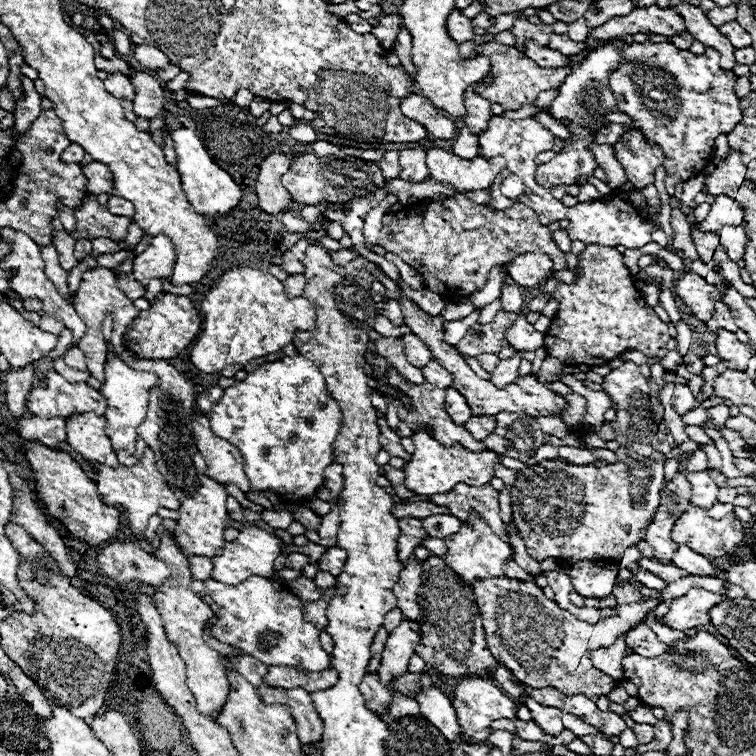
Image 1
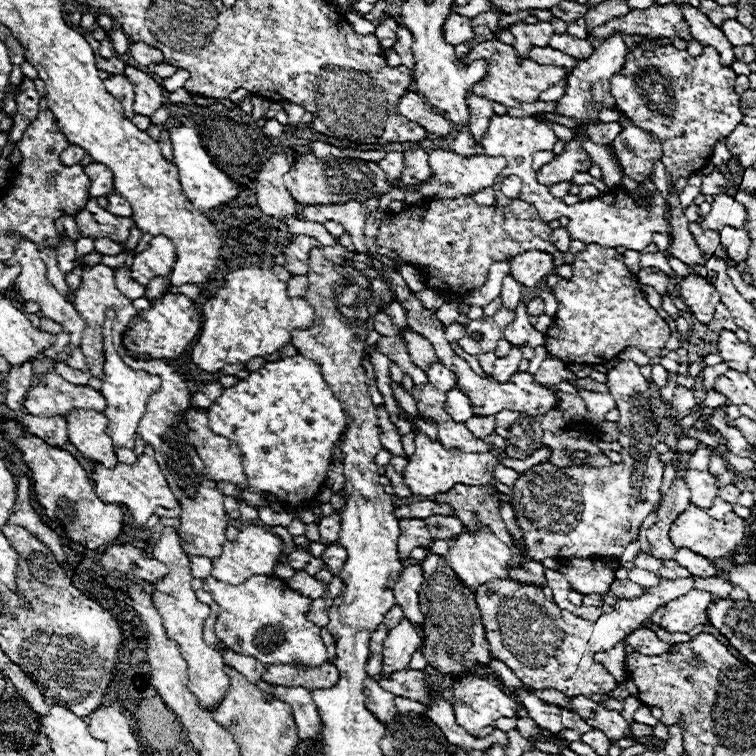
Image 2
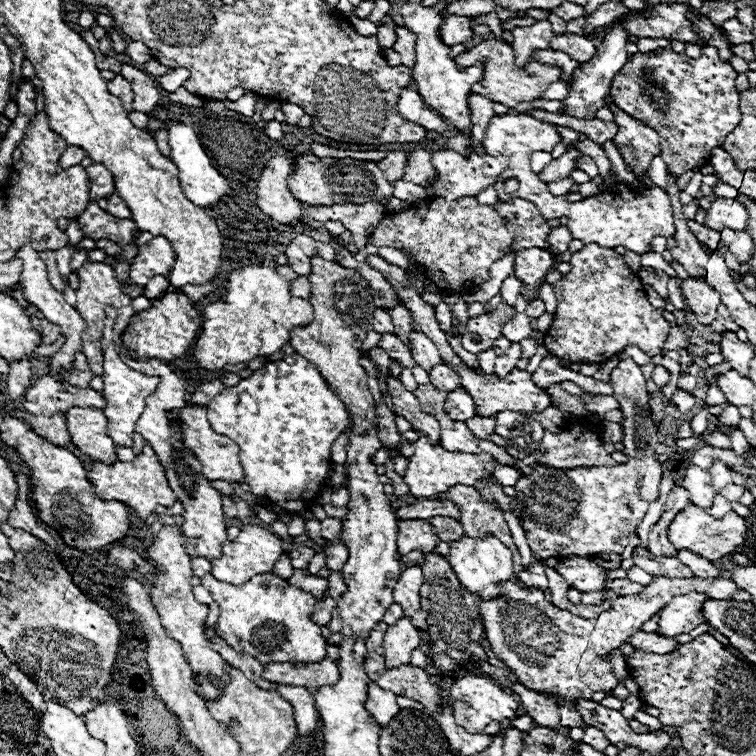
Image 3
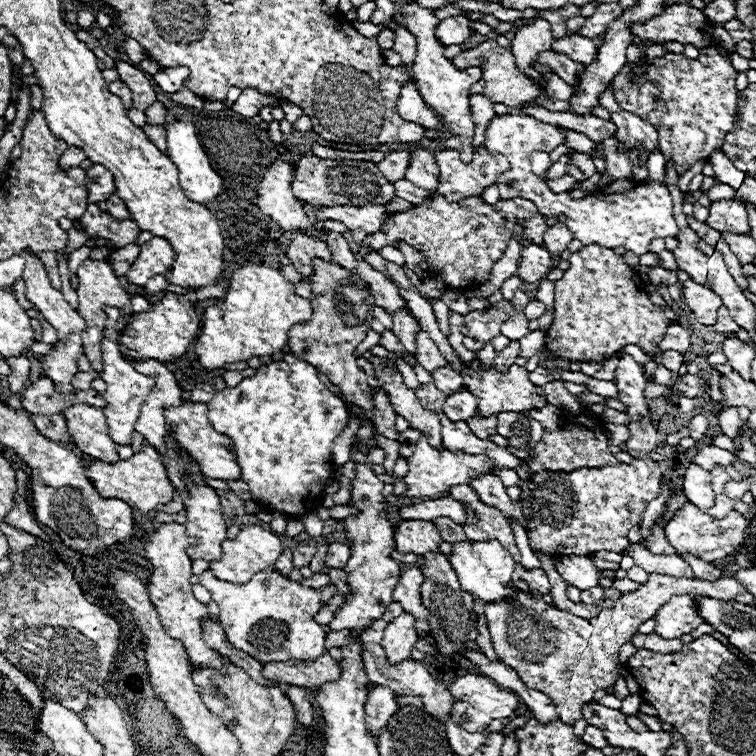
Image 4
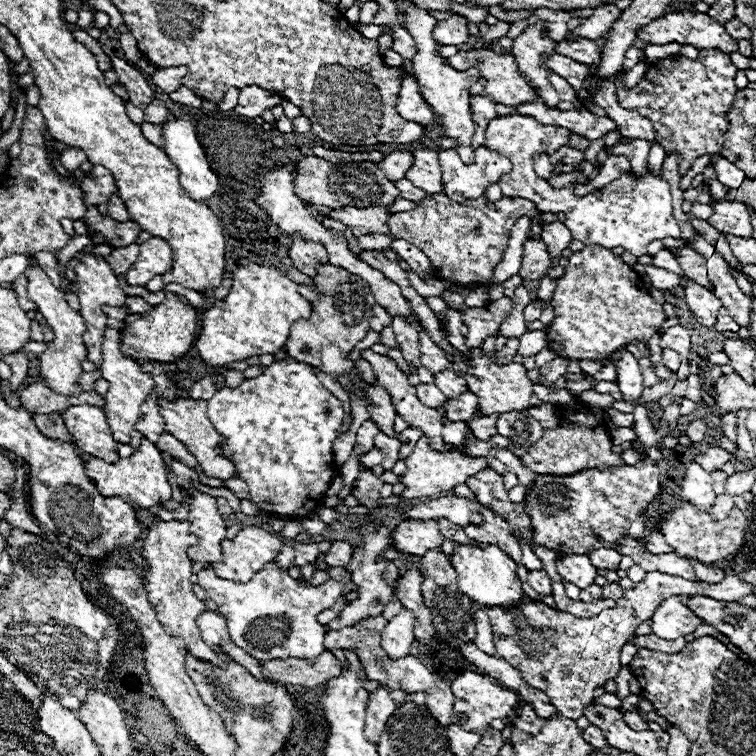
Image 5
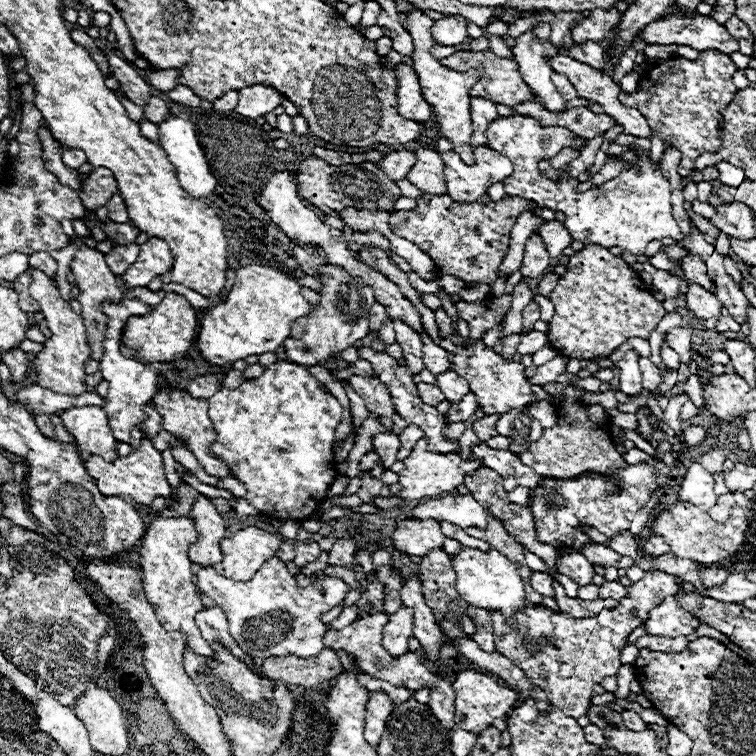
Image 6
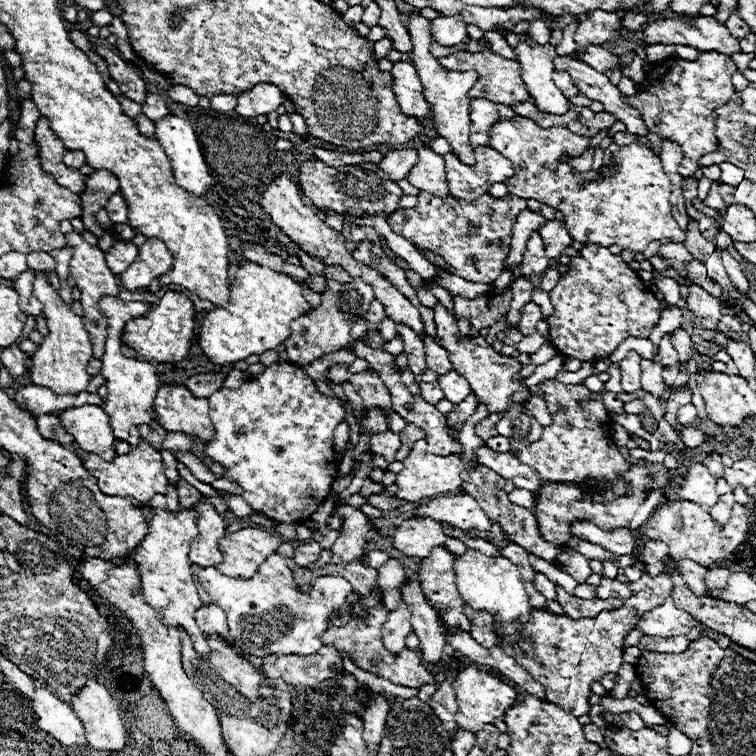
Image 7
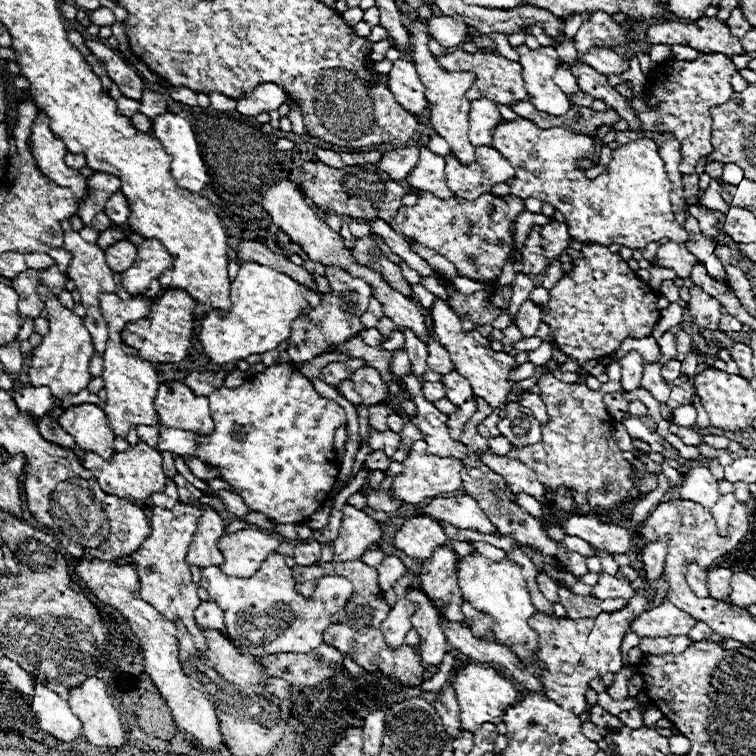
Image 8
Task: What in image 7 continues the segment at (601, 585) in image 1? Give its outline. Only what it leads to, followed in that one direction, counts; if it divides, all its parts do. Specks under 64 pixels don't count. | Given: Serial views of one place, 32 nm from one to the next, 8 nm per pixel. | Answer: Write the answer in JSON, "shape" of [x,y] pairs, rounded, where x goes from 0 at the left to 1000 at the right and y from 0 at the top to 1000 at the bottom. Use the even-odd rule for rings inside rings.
{"shape":[[[758,728],[742,729],[735,738],[735,749],[743,757],[754,759],[762,770],[772,770],[783,759],[783,754],[778,749],[778,741],[770,733]]]}

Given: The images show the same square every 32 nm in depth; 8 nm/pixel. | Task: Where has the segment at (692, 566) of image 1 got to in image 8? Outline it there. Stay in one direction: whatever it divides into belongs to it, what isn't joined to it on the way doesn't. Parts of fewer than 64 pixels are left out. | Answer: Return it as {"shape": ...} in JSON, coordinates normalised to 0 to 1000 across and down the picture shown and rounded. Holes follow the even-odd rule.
{"shape":[[[947,751],[947,754],[939,754],[937,757],[937,775],[939,775],[939,788],[942,791],[950,791],[955,796],[963,796],[963,799],[971,799],[963,786],[966,786],[966,765],[968,765],[968,757],[960,754],[960,751]]]}

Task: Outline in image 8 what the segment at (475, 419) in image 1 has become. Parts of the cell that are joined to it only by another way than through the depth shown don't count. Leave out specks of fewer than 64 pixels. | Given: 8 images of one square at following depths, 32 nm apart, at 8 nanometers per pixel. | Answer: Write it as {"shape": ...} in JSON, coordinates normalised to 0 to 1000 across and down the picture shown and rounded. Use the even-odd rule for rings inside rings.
{"shape":[[[653,540],[653,545],[632,561],[632,571],[635,571],[640,579],[653,579],[653,577],[661,577],[659,558],[664,556],[664,548],[667,548],[667,540]]]}

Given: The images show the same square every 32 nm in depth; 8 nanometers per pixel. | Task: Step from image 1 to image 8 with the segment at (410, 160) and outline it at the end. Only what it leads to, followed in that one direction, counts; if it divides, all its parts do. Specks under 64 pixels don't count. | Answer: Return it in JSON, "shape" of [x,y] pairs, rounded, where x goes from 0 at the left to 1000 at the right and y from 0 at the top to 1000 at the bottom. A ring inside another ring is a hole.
{"shape":[[[558,193],[556,212],[553,212],[550,222],[540,230],[537,238],[548,249],[556,249],[561,254],[571,254],[587,265],[601,262],[598,251],[590,246],[590,238],[587,238],[587,220],[590,220],[587,206],[571,204],[566,196]]]}

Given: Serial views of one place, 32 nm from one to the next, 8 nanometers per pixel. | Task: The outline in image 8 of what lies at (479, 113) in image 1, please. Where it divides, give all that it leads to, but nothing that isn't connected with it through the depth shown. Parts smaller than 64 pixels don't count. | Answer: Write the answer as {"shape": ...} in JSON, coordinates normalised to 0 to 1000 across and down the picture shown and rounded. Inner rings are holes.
{"shape":[[[635,130],[624,135],[624,148],[622,148],[622,185],[624,193],[651,193],[651,175],[659,164],[667,161],[661,153],[656,138],[651,132]]]}

